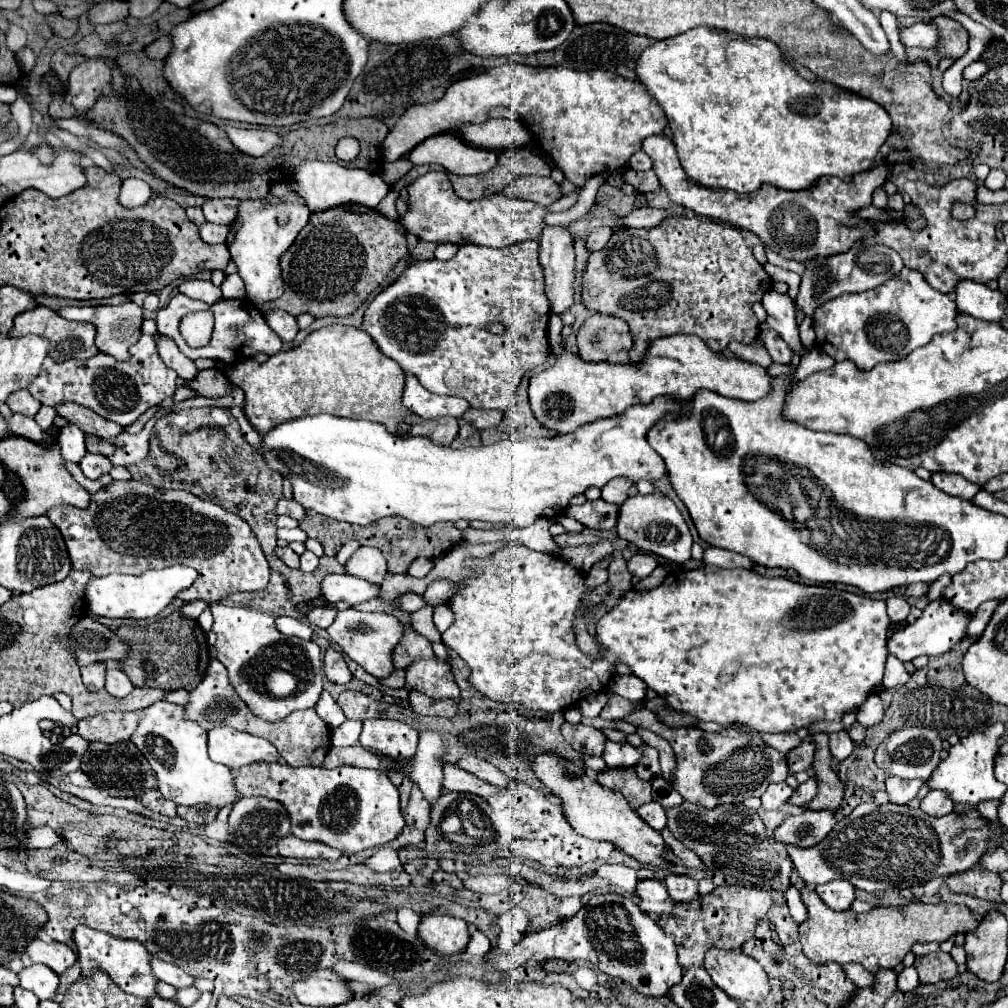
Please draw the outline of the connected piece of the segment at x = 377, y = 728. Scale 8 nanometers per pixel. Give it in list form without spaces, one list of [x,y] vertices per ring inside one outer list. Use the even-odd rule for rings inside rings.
[[[368,719],[364,721],[360,745],[374,753],[402,761],[416,753],[418,731],[402,721]]]

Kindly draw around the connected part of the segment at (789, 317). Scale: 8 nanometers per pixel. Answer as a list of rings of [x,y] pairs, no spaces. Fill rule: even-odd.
[[[776,289],[766,291],[762,297],[762,305],[768,313],[766,323],[788,343],[788,347],[798,353],[806,355],[810,349],[806,349],[798,337],[798,323],[796,323],[796,307],[794,301],[786,293],[778,293]]]

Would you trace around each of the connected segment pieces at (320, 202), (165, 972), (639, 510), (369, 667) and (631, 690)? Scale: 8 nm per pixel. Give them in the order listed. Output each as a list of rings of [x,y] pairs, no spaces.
[[[304,161],[294,167],[290,187],[306,201],[310,211],[326,211],[340,205],[364,205],[376,209],[378,203],[386,197],[390,186],[383,179],[362,169],[349,169],[339,163],[324,163],[324,161]]]
[[[152,957],[152,973],[156,973],[156,977],[158,977],[160,981],[170,983],[170,985],[174,985],[176,989],[180,989],[180,987],[190,987],[190,985],[194,983],[194,979],[192,979],[188,973],[184,973],[180,967],[170,965],[170,963],[164,963],[162,959],[156,959],[156,957]]]
[[[652,493],[652,495],[636,495],[628,497],[618,515],[618,525],[616,533],[626,539],[628,543],[636,545],[638,549],[658,555],[662,559],[674,561],[674,563],[686,563],[690,559],[690,547],[692,547],[692,535],[690,529],[674,505],[674,501],[662,493]]]
[[[350,607],[350,609],[338,611],[334,623],[328,627],[328,635],[364,671],[368,671],[378,679],[384,679],[394,669],[392,649],[398,645],[402,637],[402,623],[396,615],[390,615],[390,613],[364,613]]]
[[[616,675],[610,681],[610,691],[614,691],[616,695],[630,699],[630,701],[640,701],[646,697],[648,685],[642,679],[636,679],[636,675]]]

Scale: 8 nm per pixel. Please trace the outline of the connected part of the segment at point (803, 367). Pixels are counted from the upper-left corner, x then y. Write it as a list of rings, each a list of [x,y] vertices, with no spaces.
[[[812,349],[812,353],[800,361],[798,371],[796,371],[796,375],[790,379],[786,393],[790,393],[792,387],[794,387],[796,383],[800,383],[802,379],[806,379],[810,373],[820,371],[820,369],[828,369],[828,367],[832,367],[832,365],[834,365],[834,359],[830,359],[830,357],[828,357],[824,351],[820,351],[820,349]]]

